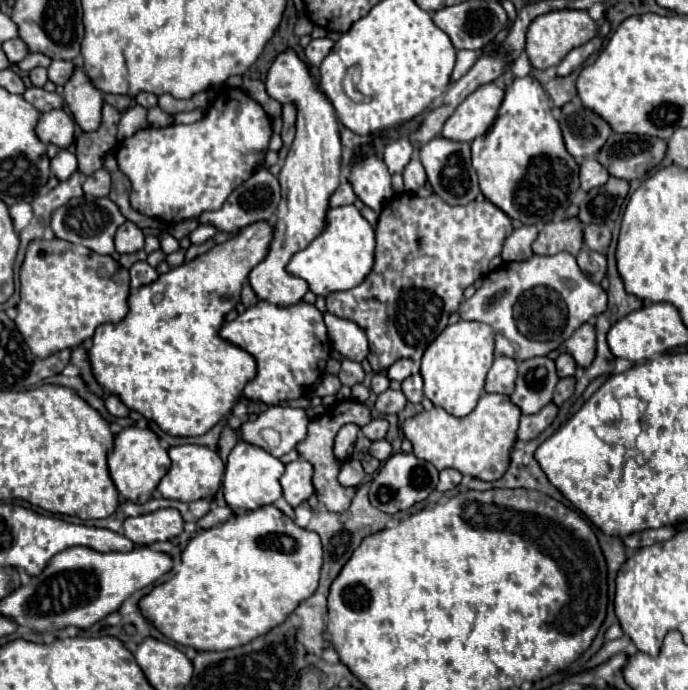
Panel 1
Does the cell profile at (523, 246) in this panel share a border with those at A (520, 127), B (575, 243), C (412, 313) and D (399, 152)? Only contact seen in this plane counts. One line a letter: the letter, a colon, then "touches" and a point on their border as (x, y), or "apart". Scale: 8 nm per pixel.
A: touches (532, 224)
B: touches (534, 241)
C: touches (505, 240)
D: apart

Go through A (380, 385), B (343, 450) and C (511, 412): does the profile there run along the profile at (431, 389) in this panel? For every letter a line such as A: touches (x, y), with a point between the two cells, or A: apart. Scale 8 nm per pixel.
A: apart
B: apart
C: touches (459, 416)

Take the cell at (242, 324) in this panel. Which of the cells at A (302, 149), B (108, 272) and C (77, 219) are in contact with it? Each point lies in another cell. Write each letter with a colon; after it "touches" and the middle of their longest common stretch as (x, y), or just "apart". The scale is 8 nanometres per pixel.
A: touches (278, 304)
B: apart
C: apart

